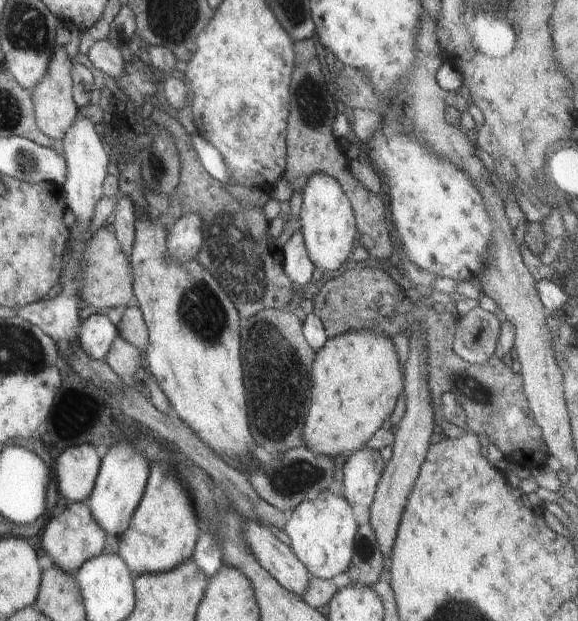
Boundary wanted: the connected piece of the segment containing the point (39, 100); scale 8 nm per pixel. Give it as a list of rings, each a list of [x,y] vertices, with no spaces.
[[[56,47],[43,79],[31,90],[31,99],[33,107],[35,107],[35,121],[37,121],[39,131],[43,131],[49,139],[57,139],[57,141],[62,141],[65,132],[73,125],[73,121],[77,119],[80,111],[72,95],[71,64],[72,61],[67,56],[64,47]]]

